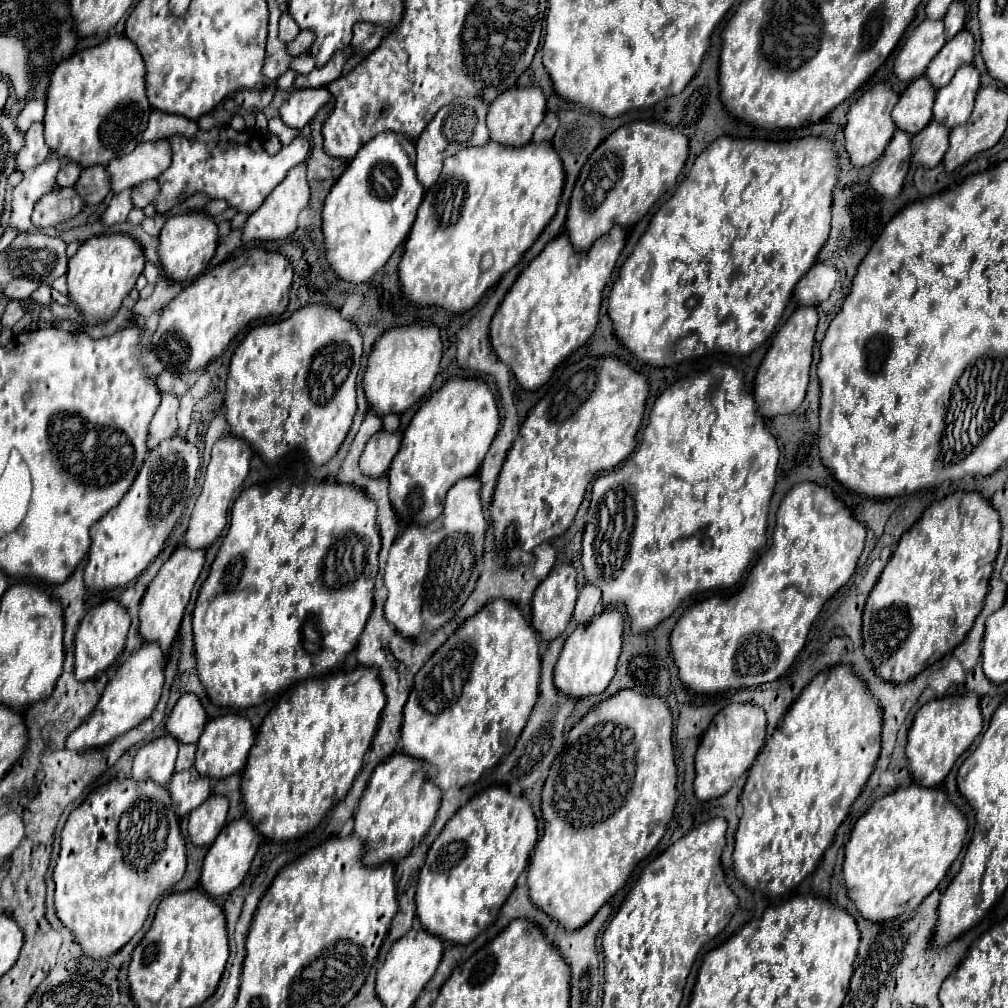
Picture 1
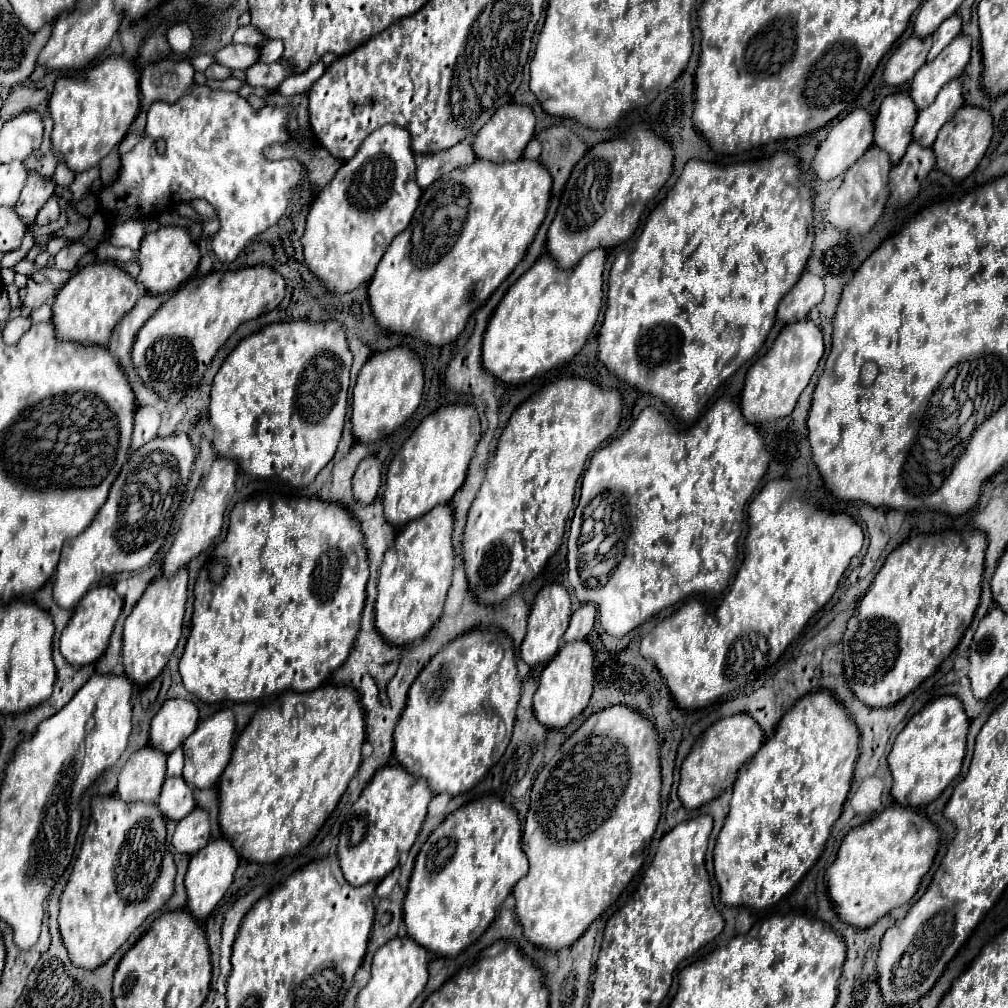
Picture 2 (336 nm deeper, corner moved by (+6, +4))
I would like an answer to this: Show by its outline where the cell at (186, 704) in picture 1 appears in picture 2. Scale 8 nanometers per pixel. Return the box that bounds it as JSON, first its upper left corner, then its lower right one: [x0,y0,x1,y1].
[151,699,199,753]

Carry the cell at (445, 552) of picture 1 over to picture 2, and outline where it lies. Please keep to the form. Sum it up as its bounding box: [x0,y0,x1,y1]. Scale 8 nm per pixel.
[375,503,453,645]

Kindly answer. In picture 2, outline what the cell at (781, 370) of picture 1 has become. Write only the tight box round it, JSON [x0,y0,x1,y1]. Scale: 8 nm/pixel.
[741,319,823,423]

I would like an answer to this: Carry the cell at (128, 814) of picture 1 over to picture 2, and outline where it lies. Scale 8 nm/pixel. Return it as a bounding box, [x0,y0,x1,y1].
[59,795,175,969]

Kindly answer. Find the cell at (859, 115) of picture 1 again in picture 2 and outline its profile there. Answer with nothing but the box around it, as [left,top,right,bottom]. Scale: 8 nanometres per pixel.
[813,107,873,181]

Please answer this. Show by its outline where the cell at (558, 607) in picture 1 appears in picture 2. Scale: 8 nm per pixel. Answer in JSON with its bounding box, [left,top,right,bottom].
[521,583,571,667]

